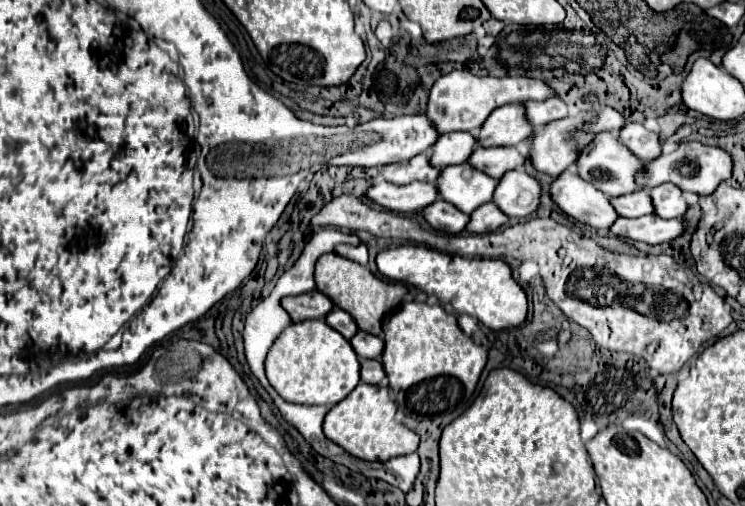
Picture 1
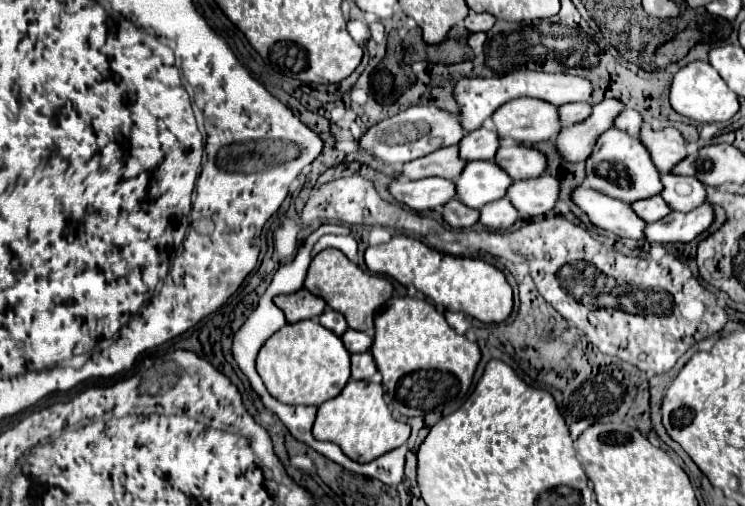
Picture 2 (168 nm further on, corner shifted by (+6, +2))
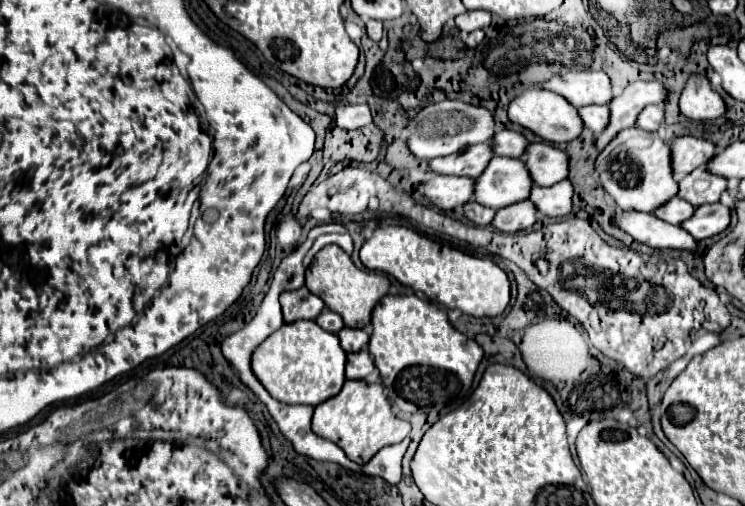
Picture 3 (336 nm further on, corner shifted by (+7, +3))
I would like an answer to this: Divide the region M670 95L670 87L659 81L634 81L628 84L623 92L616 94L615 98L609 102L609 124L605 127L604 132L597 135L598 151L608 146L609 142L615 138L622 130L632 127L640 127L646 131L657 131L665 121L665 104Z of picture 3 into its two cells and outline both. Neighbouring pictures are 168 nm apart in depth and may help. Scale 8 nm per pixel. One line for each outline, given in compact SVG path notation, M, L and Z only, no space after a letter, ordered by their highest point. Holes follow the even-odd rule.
M634 81L623 92L616 94L609 102L609 124L604 132L597 135L598 151L608 146L618 133L635 127L640 111L648 105L665 105L670 95L670 87L659 81Z
M648 105L640 111L635 127L646 131L657 131L665 121L665 105Z

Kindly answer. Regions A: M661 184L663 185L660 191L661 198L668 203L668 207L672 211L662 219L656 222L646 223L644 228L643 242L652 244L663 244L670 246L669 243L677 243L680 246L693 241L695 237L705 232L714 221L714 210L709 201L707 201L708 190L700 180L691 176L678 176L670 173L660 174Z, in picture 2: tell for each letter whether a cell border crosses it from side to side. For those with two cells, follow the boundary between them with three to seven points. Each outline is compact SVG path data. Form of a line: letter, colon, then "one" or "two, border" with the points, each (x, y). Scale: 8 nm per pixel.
A: two, border (706, 201), (687, 212), (672, 210)

